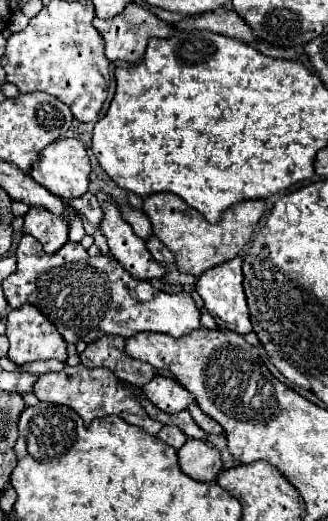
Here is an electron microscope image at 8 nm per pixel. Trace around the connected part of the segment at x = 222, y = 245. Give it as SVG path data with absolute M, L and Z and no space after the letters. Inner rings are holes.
M154 193L144 199L144 213L150 217L154 235L174 253L178 269L194 277L200 277L204 271L234 259L252 239L264 211L264 199L248 199L244 203L232 205L218 223L208 223L196 209L186 205L174 193Z

